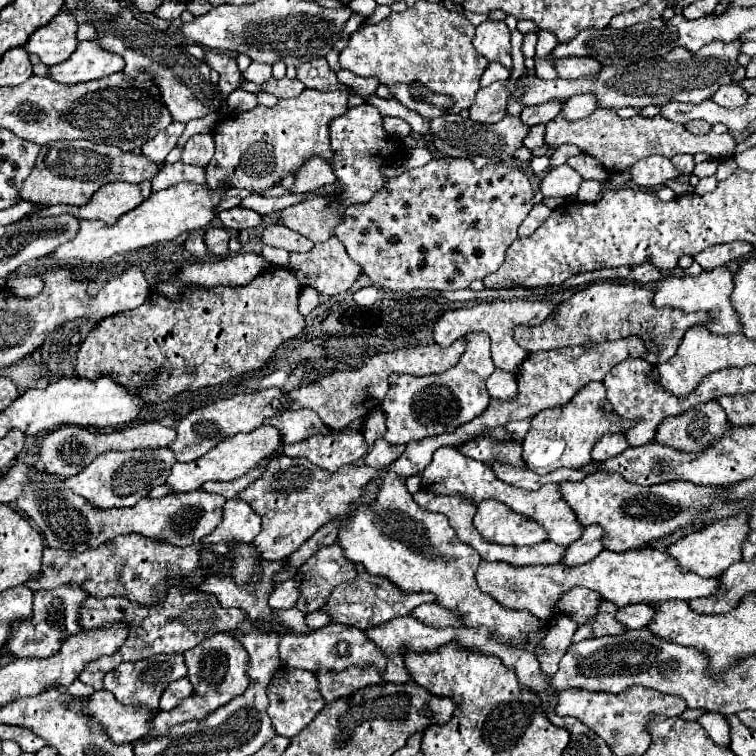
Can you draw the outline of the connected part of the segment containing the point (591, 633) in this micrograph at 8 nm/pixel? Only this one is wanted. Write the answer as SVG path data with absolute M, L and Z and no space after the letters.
M604 601L600 605L600 613L596 615L596 619L584 627L578 627L576 633L574 633L574 641L584 641L588 637L604 637L604 635L620 635L626 631L626 627L622 627L618 621L616 621L616 611L618 607L610 601Z

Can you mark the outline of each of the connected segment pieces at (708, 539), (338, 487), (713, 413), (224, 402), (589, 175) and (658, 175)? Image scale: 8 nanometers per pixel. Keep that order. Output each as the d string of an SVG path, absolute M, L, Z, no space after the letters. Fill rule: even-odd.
M740 513L738 517L724 519L718 523L712 523L704 529L698 529L676 543L672 543L666 553L672 555L672 559L678 563L680 571L692 571L698 573L700 577L720 577L730 565L738 563L742 559L742 543L748 535L748 525L746 525L748 513Z
M284 453L276 459L270 459L266 471L250 483L250 487L242 489L238 493L242 501L246 501L254 513L262 519L262 531L252 541L258 555L268 561L282 561L290 553L294 553L304 541L308 541L322 525L328 521L340 521L340 531L336 537L336 543L342 547L346 559L354 563L362 563L370 575L382 575L390 581L394 581L402 591L416 593L416 591L430 591L436 595L436 603L446 609L456 609L464 621L466 627L488 627L500 643L512 643L514 647L522 647L526 651L536 651L542 634L549 630L549 621L538 619L530 615L530 611L510 611L502 607L498 601L494 601L490 595L482 593L476 585L474 573L480 563L478 551L474 547L464 545L458 541L454 529L450 527L448 519L442 513L430 513L422 507L418 507L412 499L412 495L406 489L406 479L400 475L394 475L388 469L372 469L372 467L342 467L342 471L336 471L334 475L328 475L328 471L322 471L320 467L314 467L308 459L294 459L286 457ZM374 479L380 479L378 493L372 497L370 503L362 503L360 497L366 489L366 485Z
M718 401L702 403L678 417L666 417L658 429L654 441L670 445L680 451L702 451L708 443L720 439L726 431L728 419Z
M264 389L256 393L244 393L244 395L232 395L228 399L218 399L214 403L208 403L200 409L190 411L186 417L182 417L176 425L176 439L170 443L170 449L174 451L178 461L194 461L208 453L214 445L218 445L222 439L232 437L236 433L250 433L252 429L260 427L264 417L272 417L278 411L270 405L272 399L282 401L284 393L280 389Z
M580 153L580 155L576 155L576 157L570 157L568 161L566 161L572 169L576 169L584 179L598 179L598 181L608 181L608 177L610 177L610 171L606 169L606 167L602 167L602 163L598 161L598 159L594 159L594 157L590 157L590 155L586 155L586 153Z
M652 155L638 161L628 173L632 175L632 181L642 187L666 185L668 181L674 181L680 177L680 171L676 171L672 161L660 155Z

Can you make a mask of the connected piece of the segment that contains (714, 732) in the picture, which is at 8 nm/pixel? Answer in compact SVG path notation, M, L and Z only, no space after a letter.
M706 713L698 719L698 723L704 727L704 731L708 733L708 737L722 747L730 745L730 725L726 723L724 715L720 713Z

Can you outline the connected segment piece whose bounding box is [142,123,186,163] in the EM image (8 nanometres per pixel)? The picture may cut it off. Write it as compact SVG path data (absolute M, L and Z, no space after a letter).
M172 123L166 131L160 131L142 147L142 155L146 155L154 163L166 161L166 155L176 147L180 135L184 133L184 127L186 127L184 123Z

